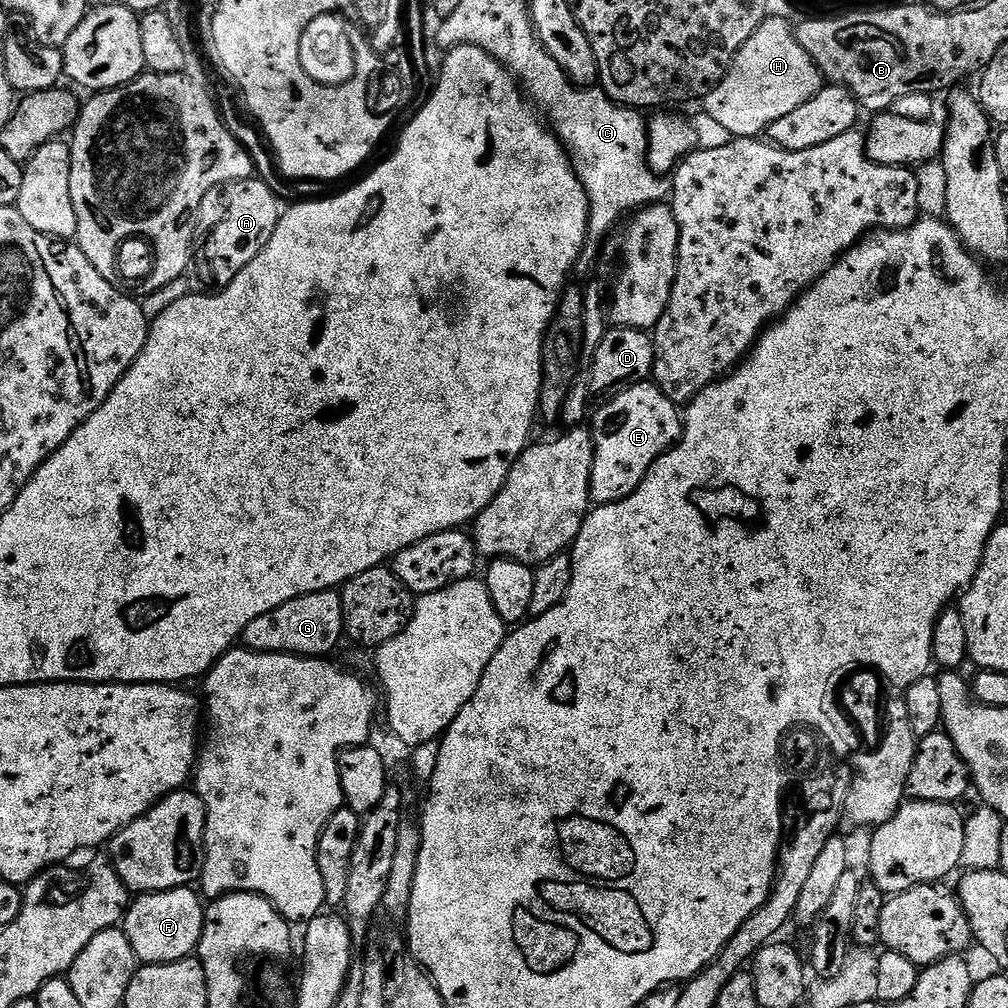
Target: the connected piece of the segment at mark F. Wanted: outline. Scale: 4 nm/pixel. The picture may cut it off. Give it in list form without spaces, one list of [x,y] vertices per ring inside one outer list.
[[[191,887],[137,895],[129,903],[122,921],[122,930],[137,961],[146,965],[169,964],[189,959],[200,946],[205,907],[201,893]]]

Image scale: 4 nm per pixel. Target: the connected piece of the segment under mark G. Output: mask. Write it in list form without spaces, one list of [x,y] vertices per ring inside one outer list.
[[[329,590],[315,592],[294,598],[262,618],[254,618],[246,626],[242,637],[243,647],[252,652],[281,652],[291,656],[315,656],[328,658],[340,644],[344,631],[344,607],[340,601],[340,592]]]

